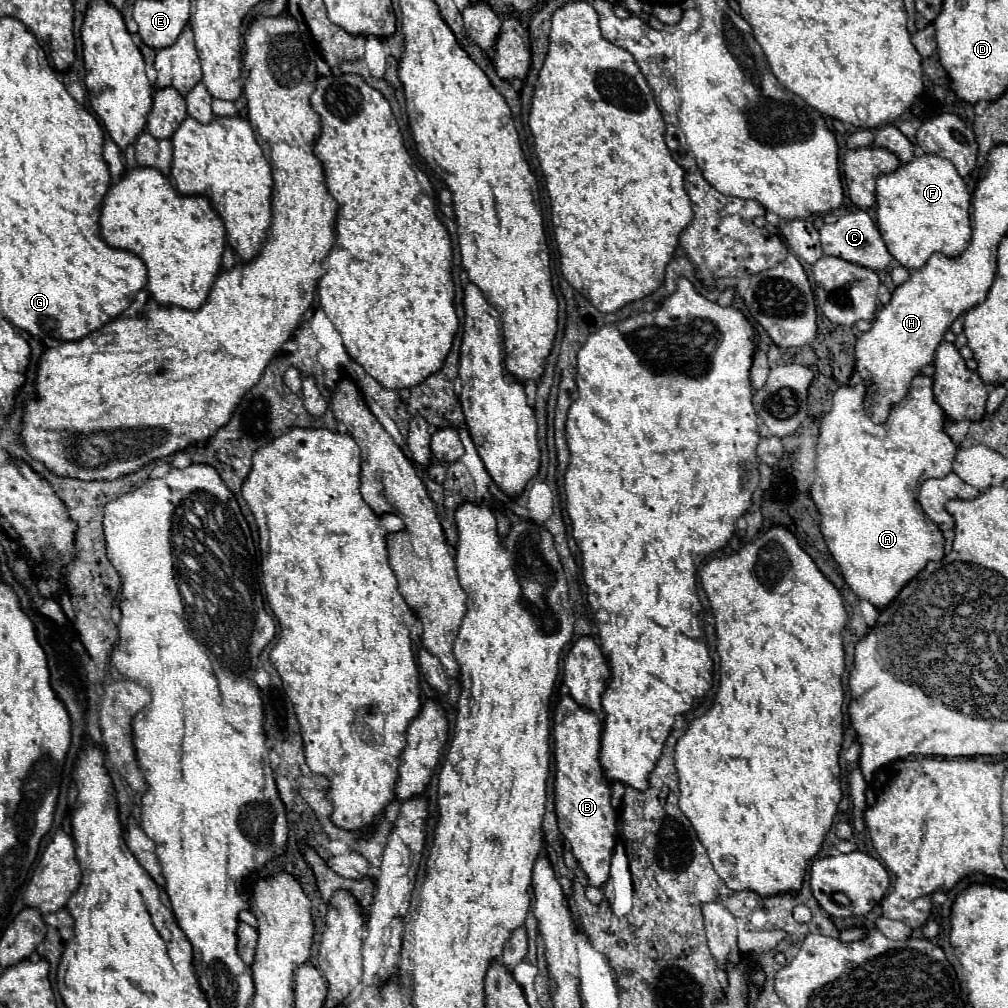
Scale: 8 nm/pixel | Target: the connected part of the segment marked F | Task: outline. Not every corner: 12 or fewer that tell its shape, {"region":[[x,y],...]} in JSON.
{"region":[[922,154],[878,178],[876,224],[918,270],[972,238],[954,164]]}

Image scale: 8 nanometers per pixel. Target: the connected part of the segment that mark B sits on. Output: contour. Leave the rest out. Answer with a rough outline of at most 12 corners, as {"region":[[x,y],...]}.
{"region":[[564,696],[554,714],[558,828],[590,884],[618,836],[602,722]]}

